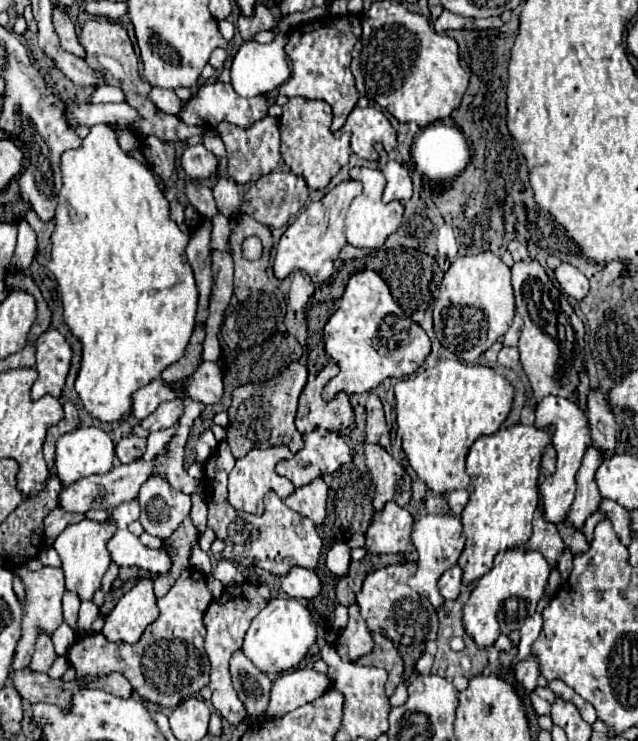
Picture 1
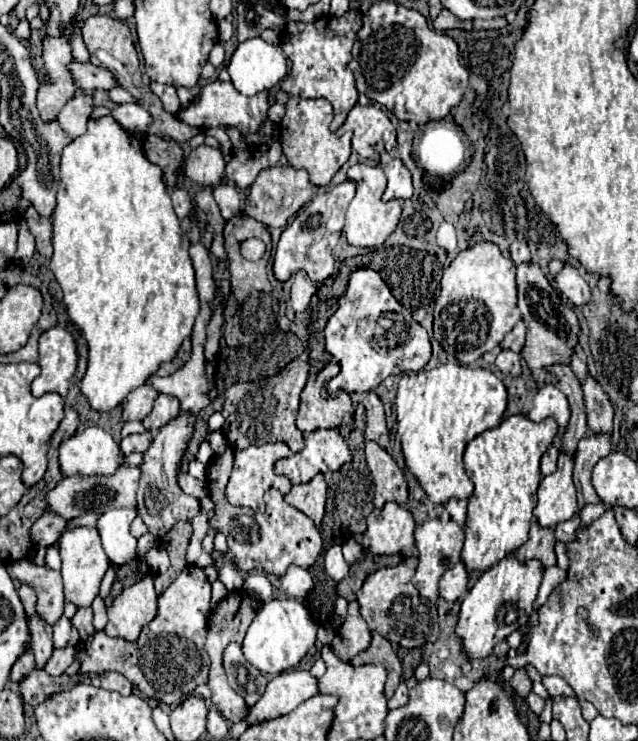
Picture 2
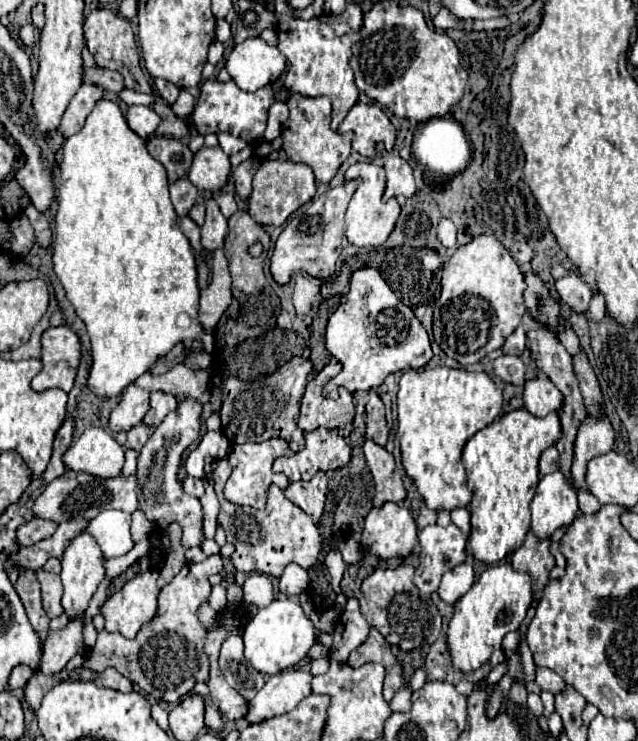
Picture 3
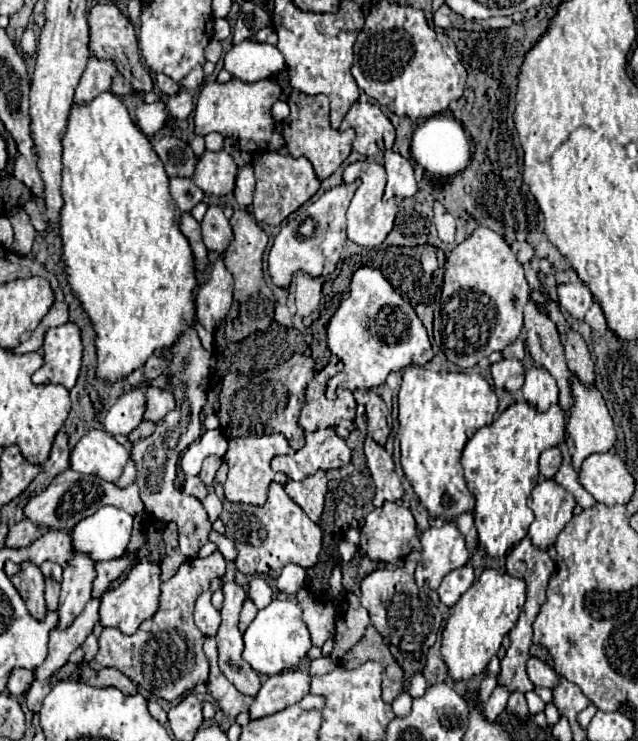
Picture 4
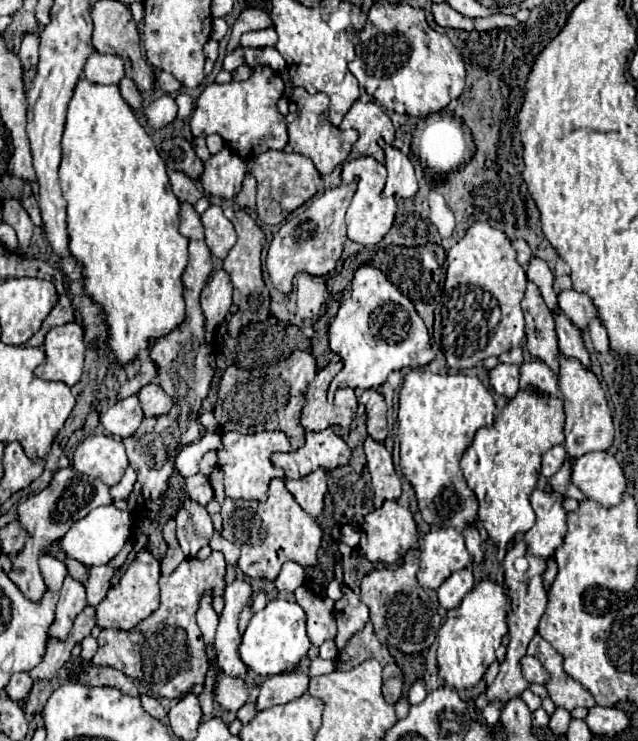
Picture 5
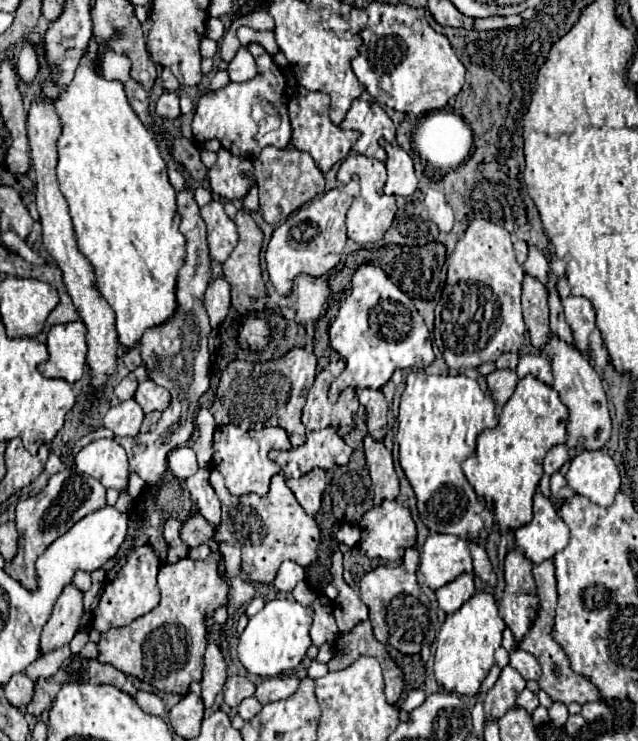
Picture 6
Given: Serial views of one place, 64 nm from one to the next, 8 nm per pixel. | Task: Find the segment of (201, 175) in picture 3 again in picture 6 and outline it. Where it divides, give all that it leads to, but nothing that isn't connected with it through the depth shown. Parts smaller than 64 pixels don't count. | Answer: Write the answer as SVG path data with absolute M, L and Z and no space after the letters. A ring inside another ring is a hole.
M226 148L218 150L216 164L208 170L210 190L228 200L240 200L246 196L254 182L252 162L248 158L238 158Z

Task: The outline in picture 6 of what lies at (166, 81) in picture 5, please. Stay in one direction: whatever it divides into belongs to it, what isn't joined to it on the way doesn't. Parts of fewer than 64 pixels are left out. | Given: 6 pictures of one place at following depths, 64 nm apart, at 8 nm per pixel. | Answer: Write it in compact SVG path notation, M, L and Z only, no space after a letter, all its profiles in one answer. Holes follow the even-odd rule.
M162 70L162 74L160 74L160 80L162 80L162 88L164 90L168 90L168 92L176 92L178 88L180 88L180 84L178 84L178 80L174 78L174 74L170 72L170 70Z

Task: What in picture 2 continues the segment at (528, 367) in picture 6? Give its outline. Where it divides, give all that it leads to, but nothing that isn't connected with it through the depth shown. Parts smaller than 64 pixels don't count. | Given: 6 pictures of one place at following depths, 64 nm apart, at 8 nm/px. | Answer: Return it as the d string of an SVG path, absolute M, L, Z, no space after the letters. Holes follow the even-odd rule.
M544 384L534 394L534 408L528 418L532 422L542 422L546 418L554 418L558 422L558 438L564 436L564 428L568 428L568 398L554 386Z

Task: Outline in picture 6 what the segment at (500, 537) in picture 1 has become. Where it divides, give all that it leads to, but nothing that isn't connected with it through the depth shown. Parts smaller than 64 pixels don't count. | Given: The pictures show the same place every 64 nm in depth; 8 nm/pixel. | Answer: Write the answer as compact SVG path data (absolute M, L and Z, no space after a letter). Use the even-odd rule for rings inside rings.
M526 376L502 408L498 426L484 430L478 436L476 452L462 462L470 486L484 498L484 506L494 512L500 534L532 522L532 496L542 478L542 460L552 446L566 442L566 420L568 410L560 402L558 392Z

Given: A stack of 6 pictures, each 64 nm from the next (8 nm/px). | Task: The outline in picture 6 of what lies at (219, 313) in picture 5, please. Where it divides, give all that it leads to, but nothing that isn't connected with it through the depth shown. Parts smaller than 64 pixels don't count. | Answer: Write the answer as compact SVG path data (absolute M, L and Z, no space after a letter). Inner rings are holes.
M218 276L216 280L208 284L204 296L206 296L204 308L210 316L210 326L216 330L220 322L226 318L228 308L230 308L230 284L226 282L224 276Z

